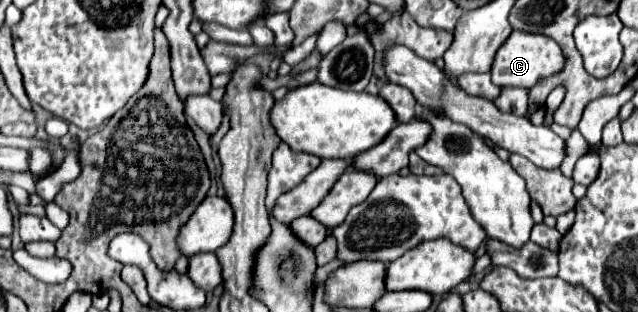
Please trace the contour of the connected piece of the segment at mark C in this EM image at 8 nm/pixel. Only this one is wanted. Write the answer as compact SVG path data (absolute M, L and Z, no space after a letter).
M512 31L510 39L498 49L490 75L492 75L492 83L496 83L498 87L532 89L540 79L560 73L564 65L566 65L566 55L564 51L560 51L560 45L554 39L548 39L546 35L536 35L536 33Z

